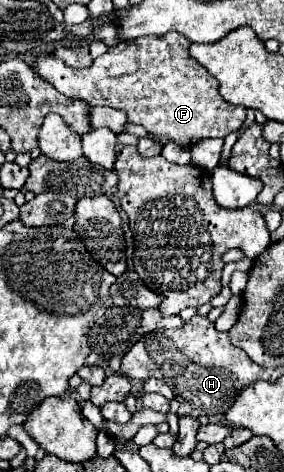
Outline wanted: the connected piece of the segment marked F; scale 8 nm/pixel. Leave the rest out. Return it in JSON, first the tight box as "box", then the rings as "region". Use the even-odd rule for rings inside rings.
{"box":[34,33,246,145],"region":[[[182,33],[140,37],[108,49],[86,69],[68,67],[54,55],[38,57],[34,69],[60,93],[82,99],[92,107],[106,105],[124,109],[130,123],[146,127],[152,135],[166,135],[178,145],[194,145],[206,137],[224,139],[242,127],[246,109],[234,107],[220,97],[218,81],[194,57],[190,57],[190,43],[192,41]]]}

